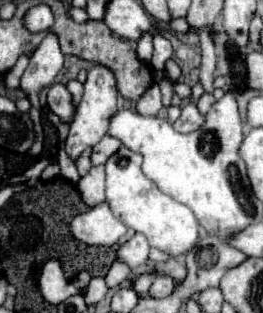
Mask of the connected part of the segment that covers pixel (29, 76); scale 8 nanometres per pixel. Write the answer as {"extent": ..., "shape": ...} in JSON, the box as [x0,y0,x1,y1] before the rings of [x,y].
{"extent":[20,32,64,108],"shape":[[[48,32],[48,36],[40,42],[40,46],[30,54],[30,66],[26,68],[20,86],[34,108],[40,108],[38,92],[54,82],[56,74],[62,70],[62,64],[64,54],[60,50],[58,36],[54,32]]]}

